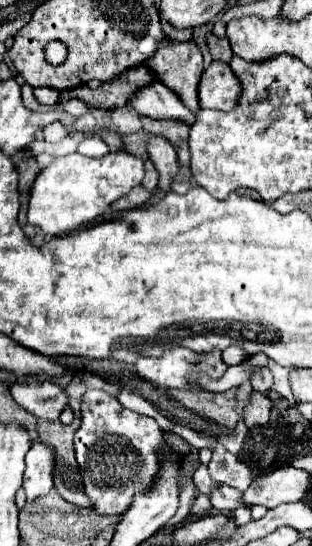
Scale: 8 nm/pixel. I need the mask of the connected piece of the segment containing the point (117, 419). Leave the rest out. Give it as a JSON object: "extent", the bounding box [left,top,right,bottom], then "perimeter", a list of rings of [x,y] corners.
{"extent":[73,390,185,516],"perimeter":[[[89,390],[83,396],[81,428],[75,432],[73,442],[85,494],[99,516],[123,516],[133,506],[135,496],[147,492],[155,484],[161,470],[161,450],[167,450],[167,458],[177,466],[183,464],[185,456],[167,446],[153,418],[123,408],[115,396],[103,390]]]}

